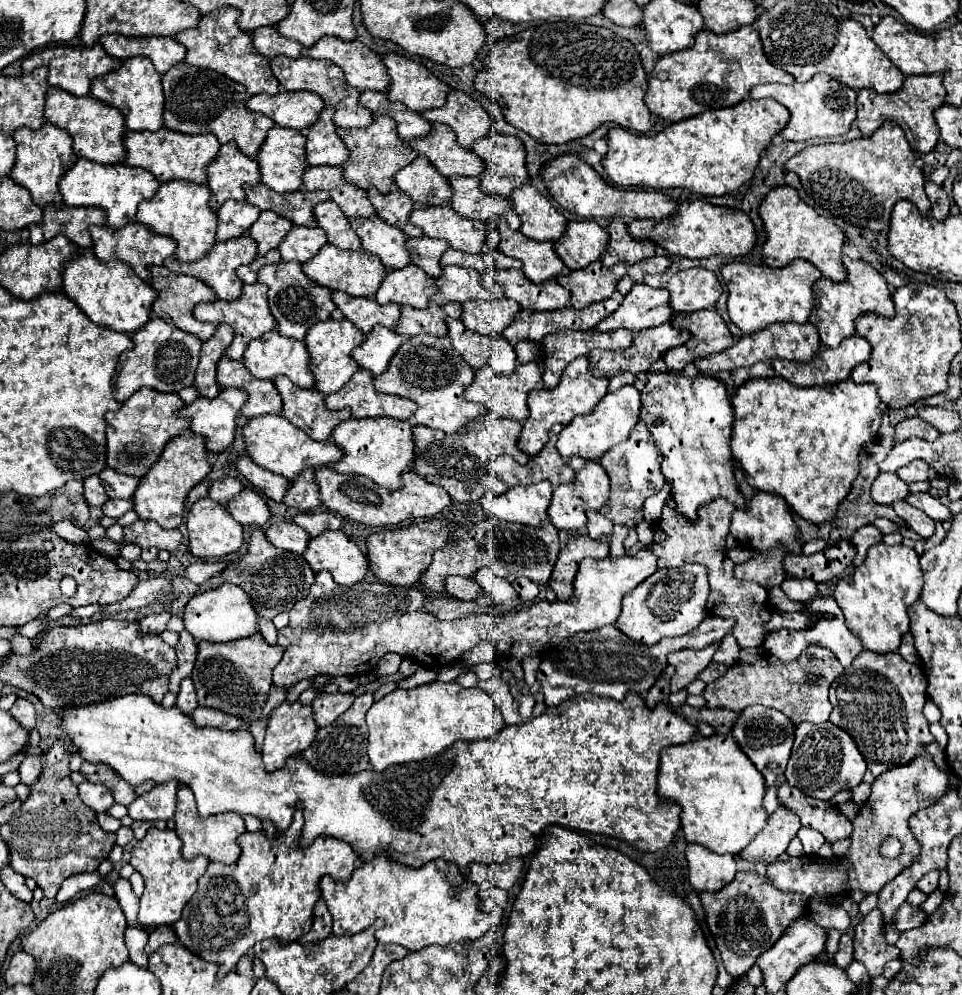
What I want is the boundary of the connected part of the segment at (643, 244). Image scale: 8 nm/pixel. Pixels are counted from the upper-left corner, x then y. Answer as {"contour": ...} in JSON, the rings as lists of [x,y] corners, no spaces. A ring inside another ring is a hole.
{"contour":[[[615,219],[609,229],[609,243],[605,253],[601,255],[601,263],[605,267],[611,267],[615,263],[627,263],[633,265],[637,261],[649,259],[655,255],[655,243],[649,241],[635,241],[629,233],[627,233],[627,225],[621,223],[619,219]]]}

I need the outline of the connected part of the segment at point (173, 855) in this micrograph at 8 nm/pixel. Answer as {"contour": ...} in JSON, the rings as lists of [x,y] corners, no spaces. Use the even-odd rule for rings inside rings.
{"contour":[[[149,829],[145,839],[135,843],[129,863],[143,875],[145,893],[139,901],[139,923],[141,925],[171,925],[181,917],[183,907],[193,897],[199,877],[205,873],[209,859],[199,855],[185,859],[181,855],[181,839],[173,829]]]}

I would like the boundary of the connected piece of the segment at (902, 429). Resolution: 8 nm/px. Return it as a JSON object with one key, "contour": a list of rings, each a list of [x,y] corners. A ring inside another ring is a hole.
{"contour":[[[911,417],[911,419],[903,419],[899,425],[895,425],[895,441],[905,441],[909,437],[921,437],[925,441],[935,441],[939,437],[939,431],[931,425],[927,425],[923,419],[919,417]]]}

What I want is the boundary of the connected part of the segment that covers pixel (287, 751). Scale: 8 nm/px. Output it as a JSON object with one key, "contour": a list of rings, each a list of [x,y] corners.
{"contour":[[[285,701],[279,707],[275,707],[267,721],[265,743],[263,743],[263,753],[261,753],[265,771],[271,773],[271,771],[285,767],[289,757],[299,755],[303,749],[307,749],[307,745],[311,745],[315,733],[317,733],[317,723],[313,719],[313,709],[309,705],[301,705],[299,701],[295,701],[295,703]]]}

